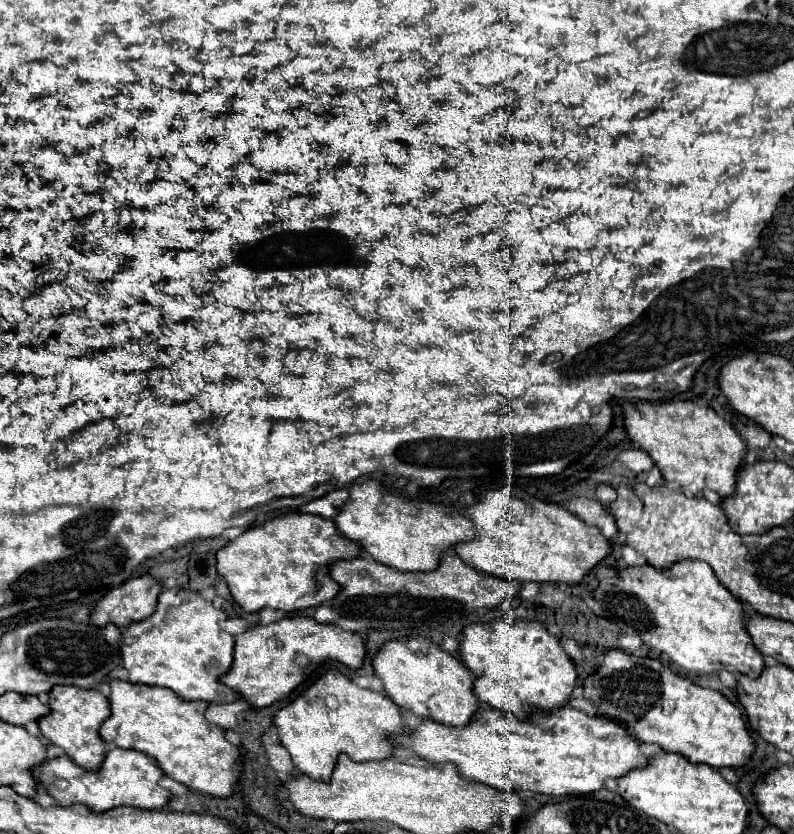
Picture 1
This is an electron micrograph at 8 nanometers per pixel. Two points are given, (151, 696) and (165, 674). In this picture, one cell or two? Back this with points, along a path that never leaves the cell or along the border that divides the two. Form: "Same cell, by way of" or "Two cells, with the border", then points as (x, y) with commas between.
Two cells, with the border (128, 681), (154, 687), (165, 687), (172, 690), (173, 694), (179, 695), (182, 699), (205, 701), (209, 704)

